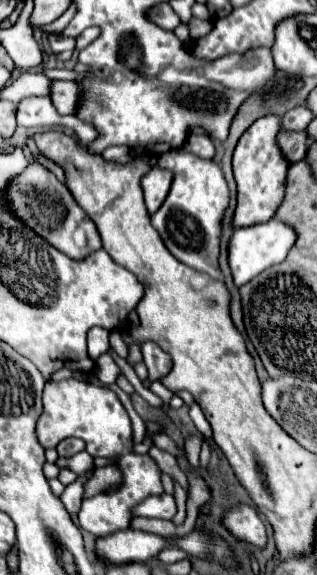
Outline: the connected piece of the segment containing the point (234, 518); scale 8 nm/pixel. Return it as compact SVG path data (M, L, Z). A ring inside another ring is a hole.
M240 504L236 508L232 508L226 518L224 518L224 526L240 540L246 542L250 546L264 546L266 544L266 530L264 530L264 522L258 516L256 508Z

